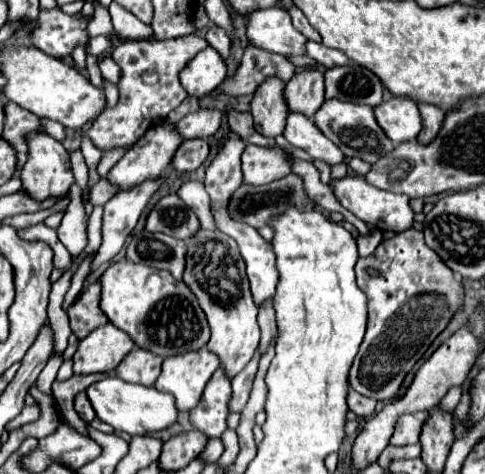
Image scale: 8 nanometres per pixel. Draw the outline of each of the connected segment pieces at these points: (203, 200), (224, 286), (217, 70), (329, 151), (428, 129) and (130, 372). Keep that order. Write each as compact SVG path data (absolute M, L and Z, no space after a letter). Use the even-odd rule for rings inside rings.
M186 181L176 191L176 195L198 215L202 227L216 229L216 225L212 221L212 213L210 213L210 199L208 199L208 195L204 191L204 185L200 181Z
M200 227L186 241L184 283L194 291L202 311L208 317L212 339L208 341L206 347L220 357L226 375L234 377L254 357L254 351L260 341L260 327L256 321L258 309L252 301L246 271L244 271L244 259L234 239L220 231L210 231Z
M212 47L200 51L180 75L180 83L188 95L204 97L226 79L226 61Z
M290 111L286 119L284 137L290 145L304 149L312 159L322 159L330 165L346 161L342 151L314 125L314 121L302 113Z
M416 103L422 115L422 131L418 135L420 143L428 143L430 139L434 139L434 135L440 131L442 119L444 119L444 111L432 103Z
M134 347L134 351L130 351L130 355L126 355L126 359L116 367L116 375L124 381L132 381L138 385L154 385L160 375L160 367L162 357Z

